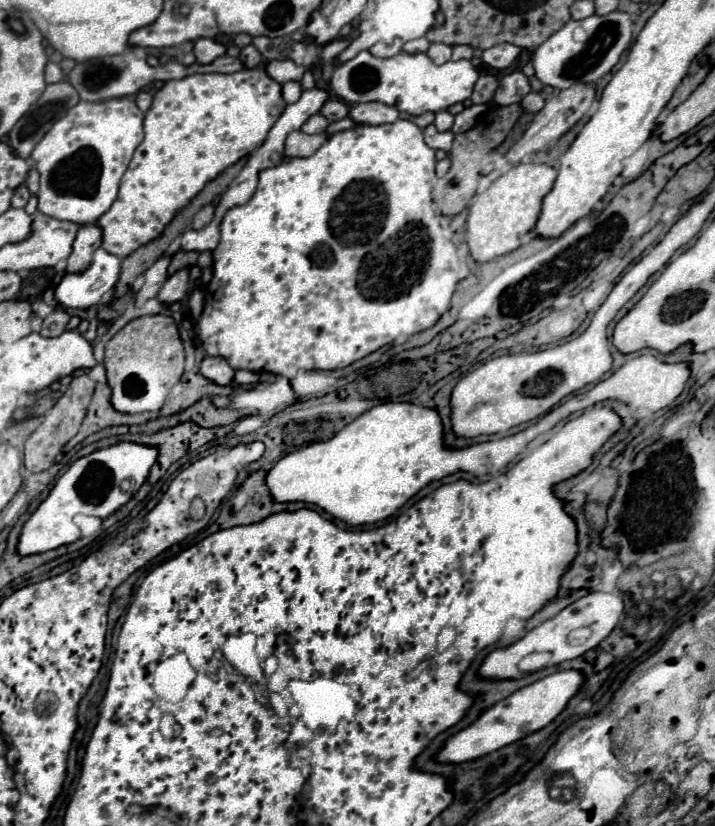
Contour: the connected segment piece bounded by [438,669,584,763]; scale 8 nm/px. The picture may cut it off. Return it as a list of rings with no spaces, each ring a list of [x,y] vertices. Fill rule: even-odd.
[[[568,669],[568,671],[556,671],[540,681],[534,681],[532,685],[518,689],[504,701],[500,701],[500,703],[492,705],[488,711],[484,711],[480,715],[480,719],[474,721],[470,727],[466,727],[460,733],[456,733],[454,737],[450,737],[444,745],[444,749],[438,753],[438,761],[442,761],[442,763],[472,761],[472,759],[478,759],[486,753],[492,753],[504,745],[510,745],[518,739],[524,739],[524,737],[540,731],[542,727],[552,723],[562,713],[566,703],[580,691],[582,685],[584,685],[584,675],[578,669]]]

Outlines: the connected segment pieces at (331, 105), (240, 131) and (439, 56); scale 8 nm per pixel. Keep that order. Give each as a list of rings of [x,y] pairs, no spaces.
[[[330,99],[330,101],[322,107],[320,113],[322,113],[328,121],[338,121],[338,119],[348,117],[348,113],[350,113],[350,105],[344,103],[344,101],[340,101],[340,99]]]
[[[264,67],[242,69],[230,75],[206,73],[188,75],[178,81],[166,81],[154,95],[144,117],[144,141],[138,145],[128,171],[122,177],[120,193],[114,205],[96,221],[102,229],[102,249],[118,257],[126,257],[138,247],[156,239],[172,217],[184,209],[208,181],[216,179],[226,167],[252,155],[266,139],[270,127],[282,115],[286,103],[282,99],[282,85],[268,79]]]
[[[432,43],[426,55],[428,55],[436,65],[442,65],[442,63],[450,61],[452,47],[450,47],[450,45],[444,45],[444,43]]]

